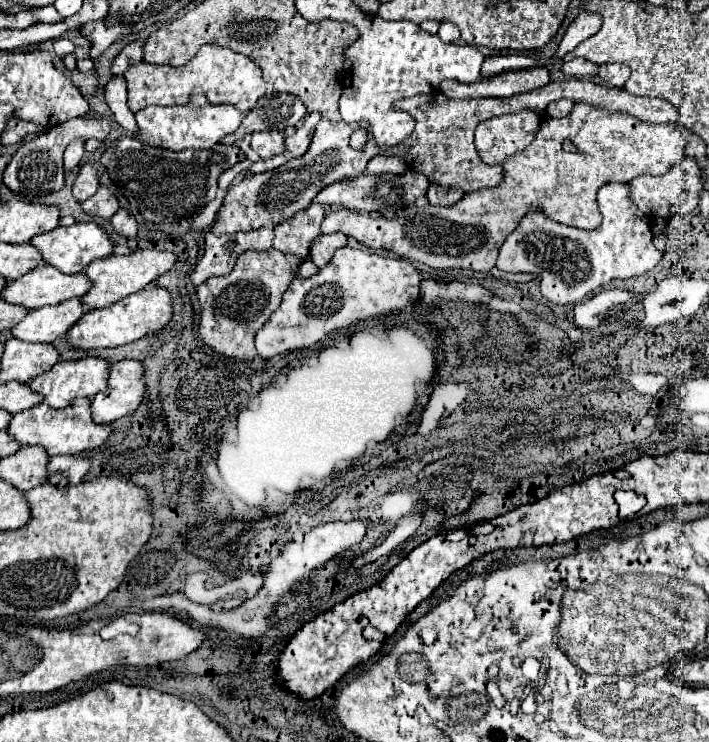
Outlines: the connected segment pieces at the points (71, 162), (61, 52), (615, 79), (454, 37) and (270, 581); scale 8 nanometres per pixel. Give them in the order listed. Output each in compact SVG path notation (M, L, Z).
M73 140L69 146L67 146L67 150L65 150L65 174L67 172L71 172L71 168L75 168L77 164L79 164L79 160L81 160L81 156L83 156L83 142L85 140Z
M61 38L61 40L55 40L55 54L59 58L65 58L67 54L73 54L75 52L75 44L69 40L69 38Z
M601 64L599 66L599 76L607 86L623 88L623 84L629 78L629 68L625 64Z
M443 22L439 28L439 38L443 42L459 42L459 28L451 22Z
M357 520L347 522L347 524L345 522L329 522L325 526L313 528L311 532L305 534L303 542L287 544L283 554L271 562L271 568L265 574L263 590L255 598L243 602L239 608L233 608L233 610L209 610L203 606L195 606L185 594L173 594L173 596L161 596L161 598L149 600L145 604L145 608L147 610L161 610L161 612L171 612L171 610L183 612L185 616L189 616L199 626L219 626L223 630L231 630L231 632L235 632L239 636L247 636L247 638L263 636L275 622L275 608L279 606L281 598L285 594L289 594L293 590L293 586L297 586L313 570L325 566L325 562L329 562L335 556L339 556L341 552L357 546L363 538L365 538L365 526Z

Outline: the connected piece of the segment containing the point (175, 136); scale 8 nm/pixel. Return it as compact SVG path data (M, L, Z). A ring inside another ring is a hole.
M201 94L193 96L185 106L145 106L135 114L137 132L135 138L143 144L165 150L203 150L215 146L223 136L235 132L243 120L243 114L235 106L213 106Z

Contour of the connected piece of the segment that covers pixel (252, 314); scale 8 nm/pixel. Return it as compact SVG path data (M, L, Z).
M247 250L235 262L235 268L227 276L209 278L197 288L197 298L201 304L199 320L199 340L213 352L239 362L249 362L257 356L253 338L257 330L269 320L269 316L279 308L283 292L295 278L295 270L301 264L295 256L283 254L279 250L253 252Z

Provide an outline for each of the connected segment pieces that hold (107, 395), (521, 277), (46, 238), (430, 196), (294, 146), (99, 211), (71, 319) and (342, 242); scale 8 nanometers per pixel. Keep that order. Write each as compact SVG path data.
M121 360L109 366L107 390L99 392L91 402L91 418L95 424L109 424L131 414L143 400L145 382L143 366L137 360Z
M493 268L491 272L493 272L497 278L509 280L509 282L529 282L529 280L533 280L533 276L529 276L529 274L507 274L507 272L501 272L499 268Z
M75 222L71 226L57 226L53 232L35 236L29 244L33 244L41 252L41 256L47 264L55 266L61 272L69 272L69 274L81 272L91 260L105 258L113 250L113 242L95 222Z
M429 186L427 190L427 200L433 204L433 206L453 206L457 204L459 200L463 198L463 190L459 188L453 188L453 190L443 190L441 186Z
M313 112L305 118L305 122L291 134L285 138L285 144L287 144L287 150L281 154L281 156L275 156L273 160L267 160L263 164L253 164L247 174L257 174L257 172L265 172L265 170L273 170L273 168L279 168L281 164L285 164L289 158L293 156L301 156L305 154L305 150L309 148L311 144L311 138L313 138L313 132L315 132L315 126L319 122L319 114Z
M99 188L95 196L91 196L89 200L81 202L81 208L95 216L95 218L103 218L103 220L109 220L117 210L119 210L119 204L117 204L117 198L107 190L107 188Z
M77 298L65 300L65 304L29 310L25 320L13 326L9 334L25 342L53 342L55 338L63 336L67 328L73 326L83 314L85 308Z
M341 232L321 234L319 238L313 240L309 258L317 268L323 268L325 264L329 264L329 258L333 258L333 252L337 252L339 248L345 248L345 246L347 246L347 236Z

